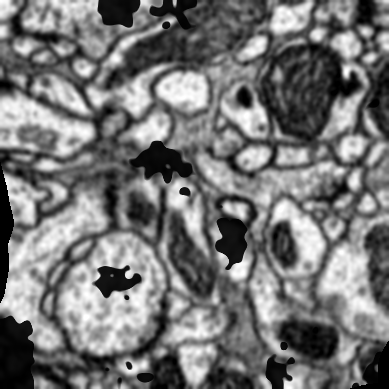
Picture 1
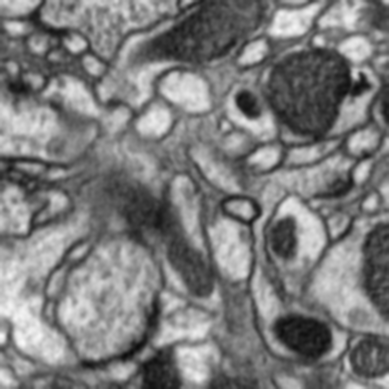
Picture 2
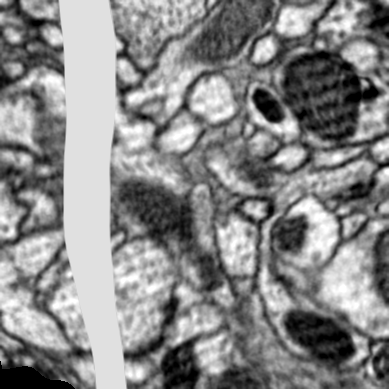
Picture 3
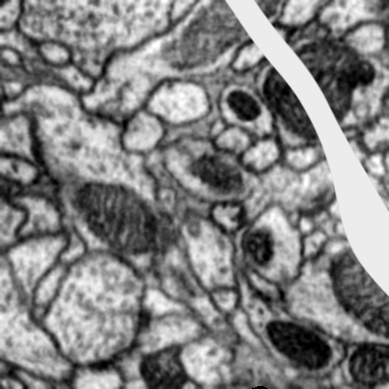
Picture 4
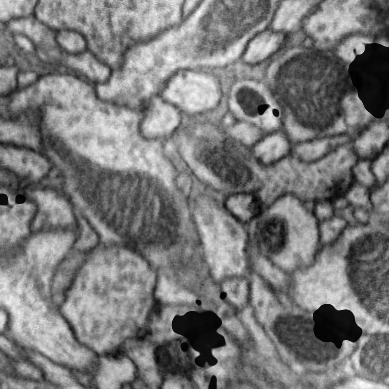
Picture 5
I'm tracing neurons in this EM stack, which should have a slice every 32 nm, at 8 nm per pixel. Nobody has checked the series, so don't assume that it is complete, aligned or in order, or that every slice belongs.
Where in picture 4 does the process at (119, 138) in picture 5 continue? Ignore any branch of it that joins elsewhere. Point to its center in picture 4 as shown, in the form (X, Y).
(108, 195)

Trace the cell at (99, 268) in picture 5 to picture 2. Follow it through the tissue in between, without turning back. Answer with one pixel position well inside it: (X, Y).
(107, 308)

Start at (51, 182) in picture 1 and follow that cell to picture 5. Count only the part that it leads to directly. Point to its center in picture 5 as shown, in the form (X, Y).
(54, 213)

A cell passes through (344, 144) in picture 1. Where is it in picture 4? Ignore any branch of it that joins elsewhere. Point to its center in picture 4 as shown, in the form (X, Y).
(379, 137)

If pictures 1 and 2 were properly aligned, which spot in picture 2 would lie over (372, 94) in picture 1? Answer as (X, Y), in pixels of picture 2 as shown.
(380, 93)

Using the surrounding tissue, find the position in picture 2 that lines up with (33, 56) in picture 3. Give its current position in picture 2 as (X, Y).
(53, 65)

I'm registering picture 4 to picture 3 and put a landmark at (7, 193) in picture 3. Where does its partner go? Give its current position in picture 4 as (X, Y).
(5, 198)

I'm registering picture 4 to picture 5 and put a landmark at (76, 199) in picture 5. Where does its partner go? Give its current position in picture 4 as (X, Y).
(64, 208)

